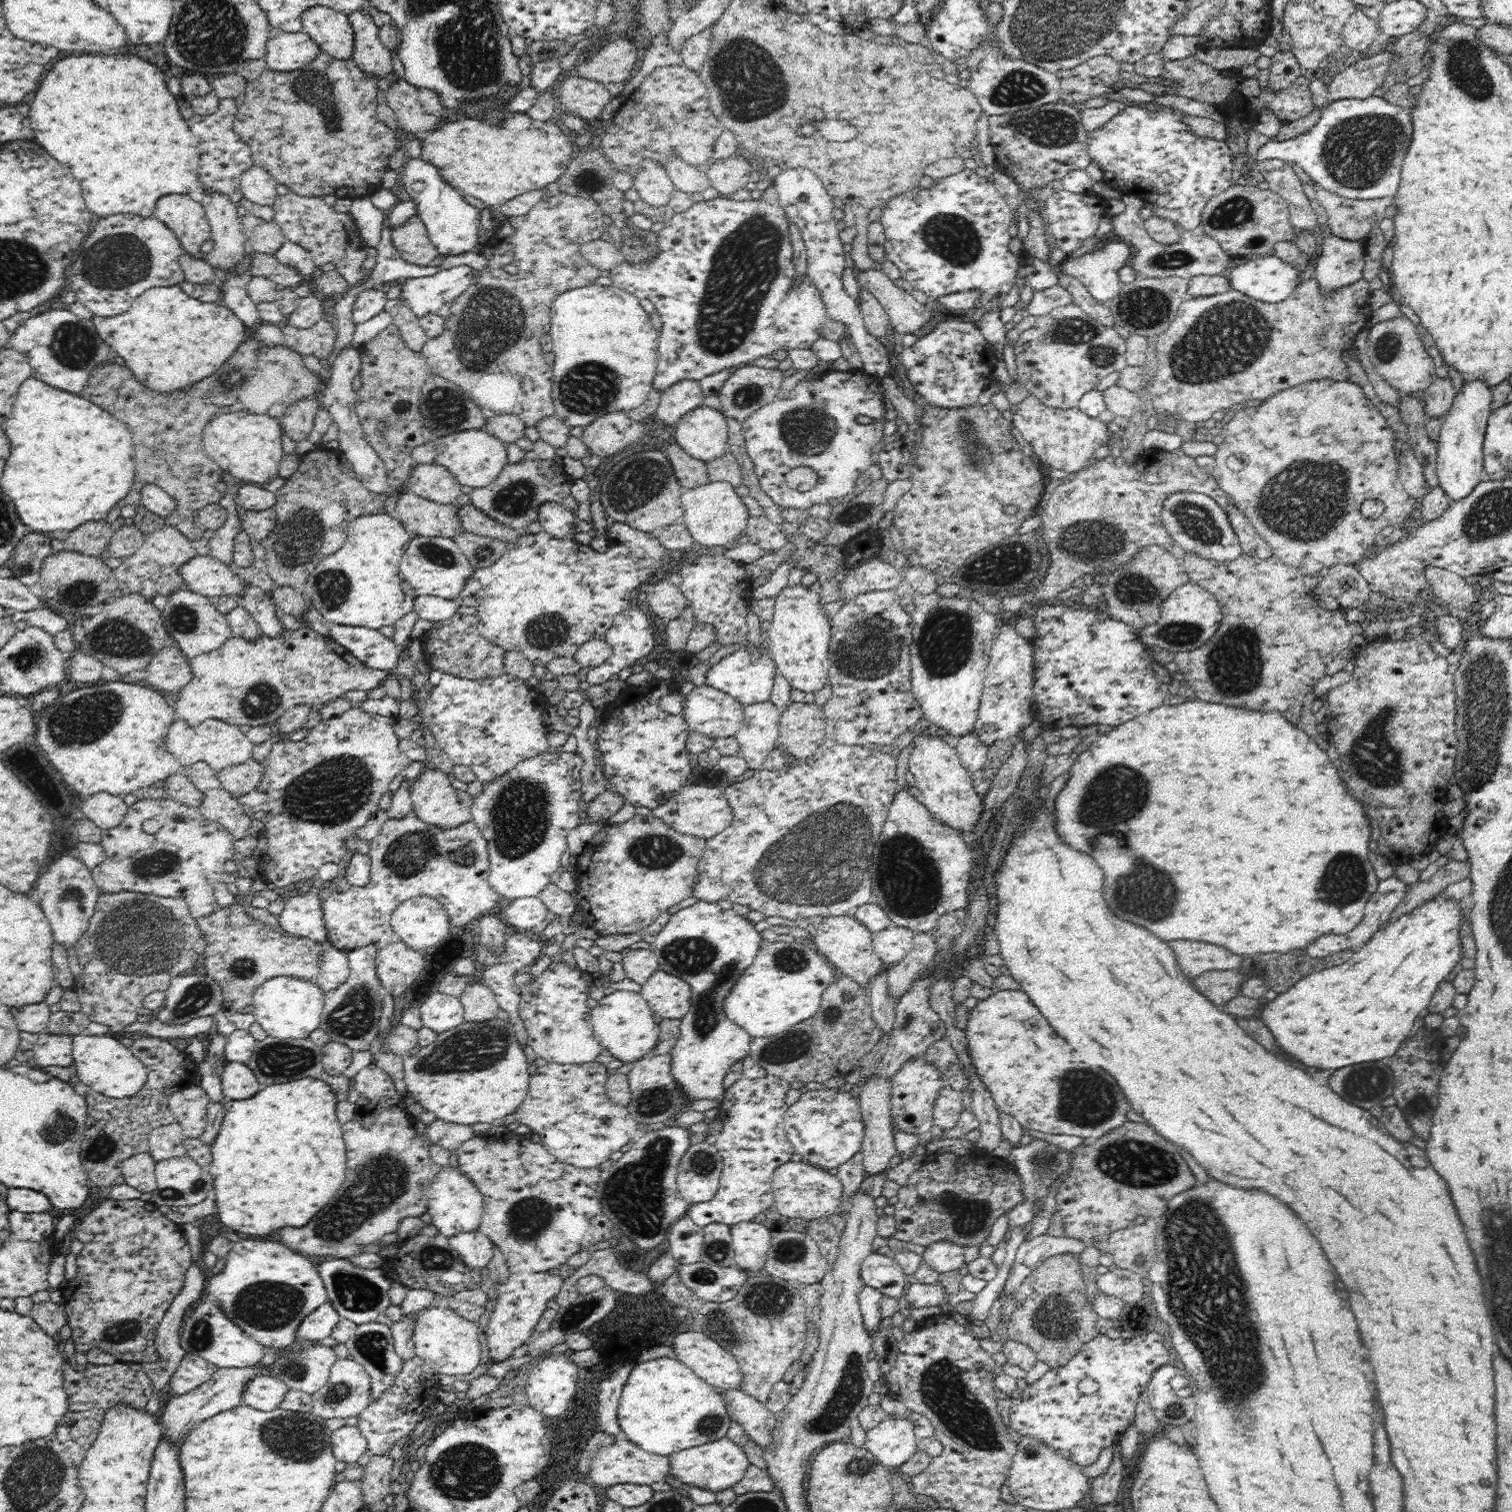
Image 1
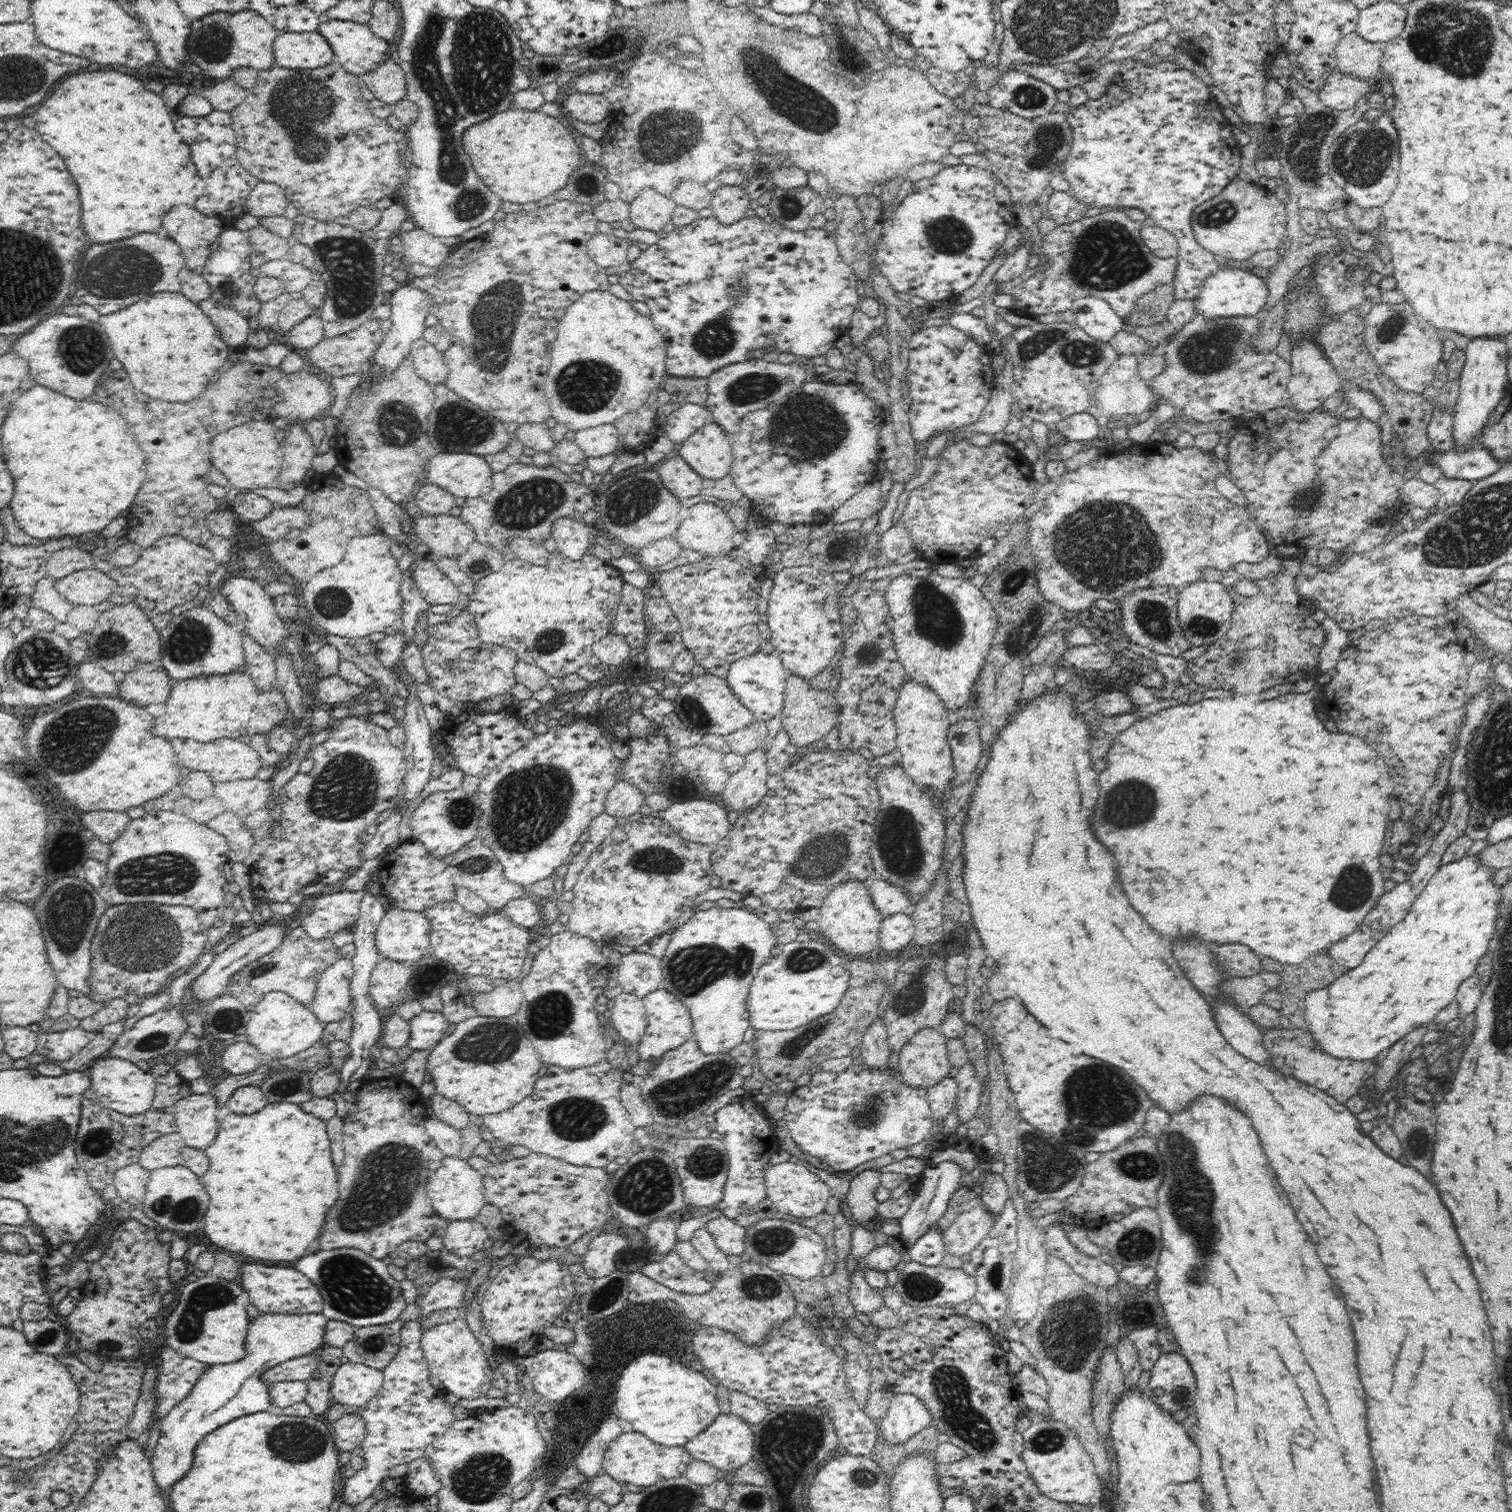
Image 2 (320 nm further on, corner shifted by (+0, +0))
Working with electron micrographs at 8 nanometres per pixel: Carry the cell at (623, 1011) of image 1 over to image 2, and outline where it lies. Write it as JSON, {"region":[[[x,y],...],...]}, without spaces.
{"region":[[[613,990],[615,1006],[610,1014],[610,1028],[627,1044],[640,1043],[647,1026],[647,1015],[643,1000],[620,990]]]}

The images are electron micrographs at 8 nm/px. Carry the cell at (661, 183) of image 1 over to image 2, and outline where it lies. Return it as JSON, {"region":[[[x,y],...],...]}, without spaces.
{"region":[[[641,187],[636,192],[636,197],[629,204],[630,220],[636,228],[648,229],[661,236],[661,230],[673,217],[677,201],[650,187]]]}

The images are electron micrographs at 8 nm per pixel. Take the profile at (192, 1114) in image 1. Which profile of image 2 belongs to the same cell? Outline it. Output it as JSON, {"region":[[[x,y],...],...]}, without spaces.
{"region":[[[212,1092],[190,1094],[173,1106],[173,1117],[177,1132],[190,1148],[208,1148],[218,1132],[221,1107]]]}

